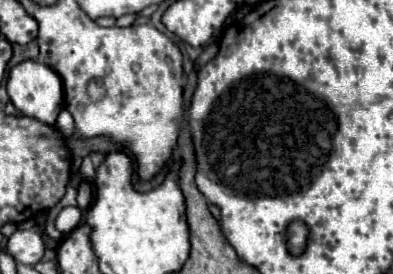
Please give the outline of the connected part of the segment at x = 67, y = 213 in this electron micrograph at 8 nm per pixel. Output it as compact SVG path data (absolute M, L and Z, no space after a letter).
M76 206L62 208L62 212L54 220L54 226L60 232L72 232L72 228L76 228L78 224L80 224L80 208L76 208Z

